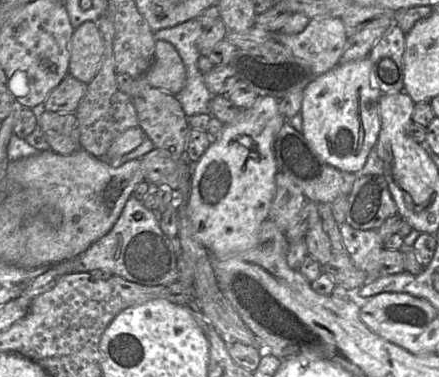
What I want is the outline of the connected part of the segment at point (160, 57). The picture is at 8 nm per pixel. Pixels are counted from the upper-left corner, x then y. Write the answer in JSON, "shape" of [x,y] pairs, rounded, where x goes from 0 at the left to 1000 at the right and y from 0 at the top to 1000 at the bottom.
{"shape":[[[355,109],[351,162],[328,207],[342,228],[396,255],[421,231],[424,178],[392,117]]]}

